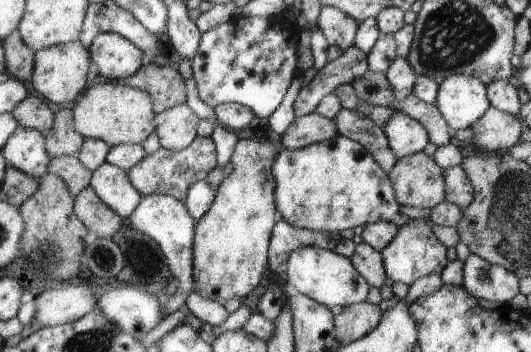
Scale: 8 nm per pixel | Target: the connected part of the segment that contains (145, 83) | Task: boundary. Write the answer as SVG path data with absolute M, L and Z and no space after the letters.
M154 62L143 64L142 68L124 82L149 93L154 99L154 110L157 114L175 105L186 104L185 80L175 63L167 66Z

